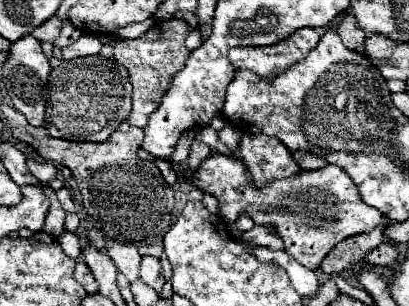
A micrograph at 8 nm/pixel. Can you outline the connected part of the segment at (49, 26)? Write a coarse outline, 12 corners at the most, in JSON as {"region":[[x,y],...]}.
{"region":[[48,19],[30,35],[54,43],[60,35],[60,19]]}

